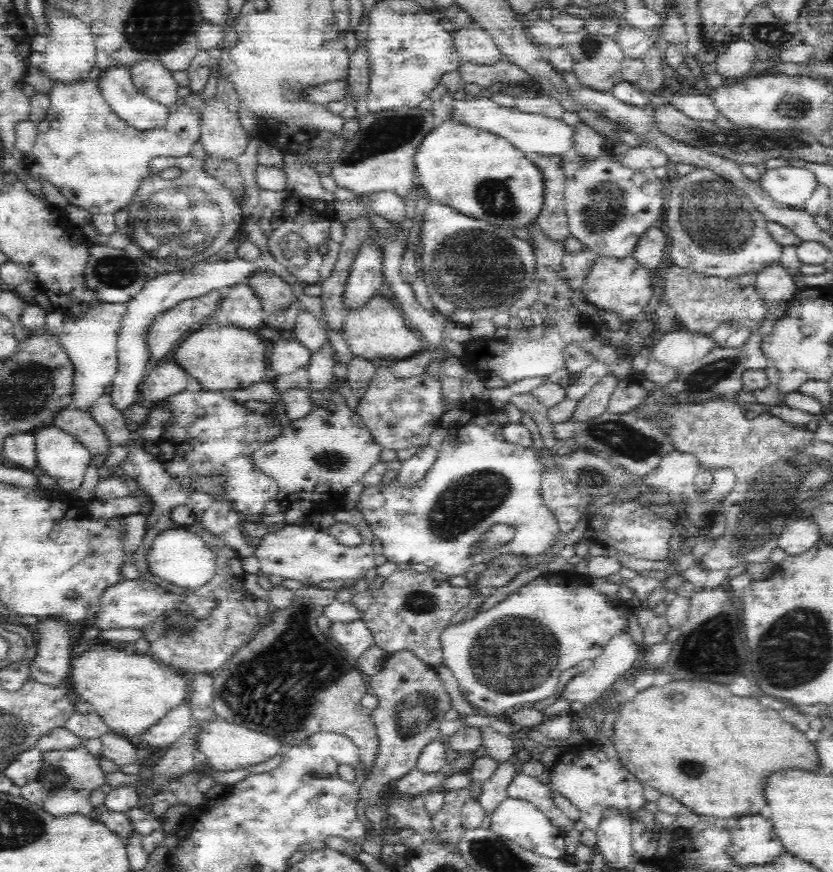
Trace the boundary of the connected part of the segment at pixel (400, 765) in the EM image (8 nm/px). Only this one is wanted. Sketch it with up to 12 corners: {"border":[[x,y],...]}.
{"border":[[410,650],[366,682],[380,742],[360,802],[416,768],[452,700]]}

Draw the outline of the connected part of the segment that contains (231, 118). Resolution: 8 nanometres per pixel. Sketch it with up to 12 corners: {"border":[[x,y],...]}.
{"border":[[218,96],[202,106],[200,142],[216,160],[238,160],[250,134]]}

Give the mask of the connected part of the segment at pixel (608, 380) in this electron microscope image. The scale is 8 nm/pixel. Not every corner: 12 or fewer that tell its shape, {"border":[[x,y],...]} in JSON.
{"border":[[612,374],[578,402],[570,420],[584,424],[608,410],[616,380]]}

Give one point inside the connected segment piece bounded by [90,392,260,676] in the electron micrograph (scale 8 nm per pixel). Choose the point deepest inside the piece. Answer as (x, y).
(188, 645)

